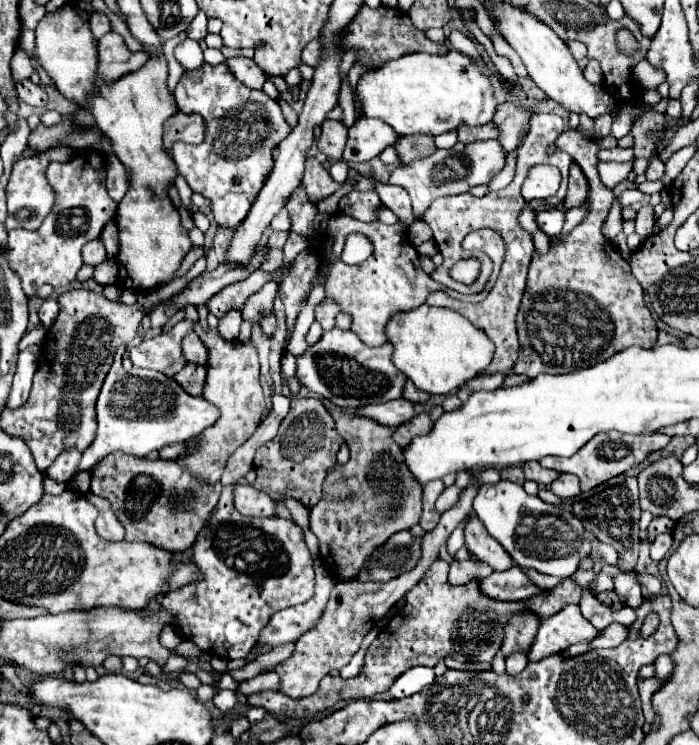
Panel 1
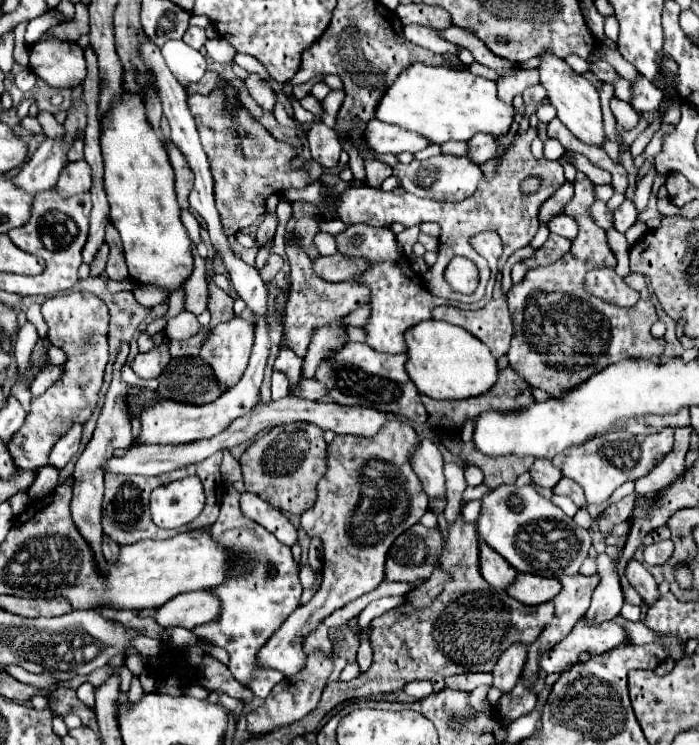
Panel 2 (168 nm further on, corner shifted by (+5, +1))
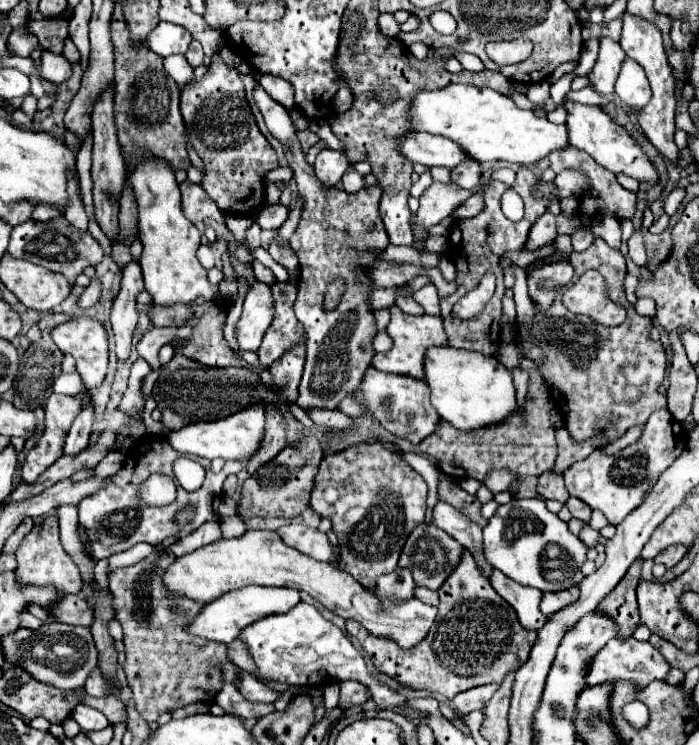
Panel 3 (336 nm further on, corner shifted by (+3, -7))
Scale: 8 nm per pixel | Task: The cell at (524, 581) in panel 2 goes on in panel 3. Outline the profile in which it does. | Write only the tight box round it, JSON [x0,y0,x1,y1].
[541,587,579,615]

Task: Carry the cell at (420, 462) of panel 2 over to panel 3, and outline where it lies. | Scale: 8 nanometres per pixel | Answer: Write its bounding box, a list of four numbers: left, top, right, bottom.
[433,501,493,579]

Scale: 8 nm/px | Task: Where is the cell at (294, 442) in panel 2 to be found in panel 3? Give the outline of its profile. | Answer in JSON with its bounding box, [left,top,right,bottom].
[237,437,323,521]

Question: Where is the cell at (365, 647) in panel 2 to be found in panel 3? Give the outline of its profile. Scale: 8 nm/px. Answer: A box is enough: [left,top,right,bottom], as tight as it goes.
[339,681,367,709]

